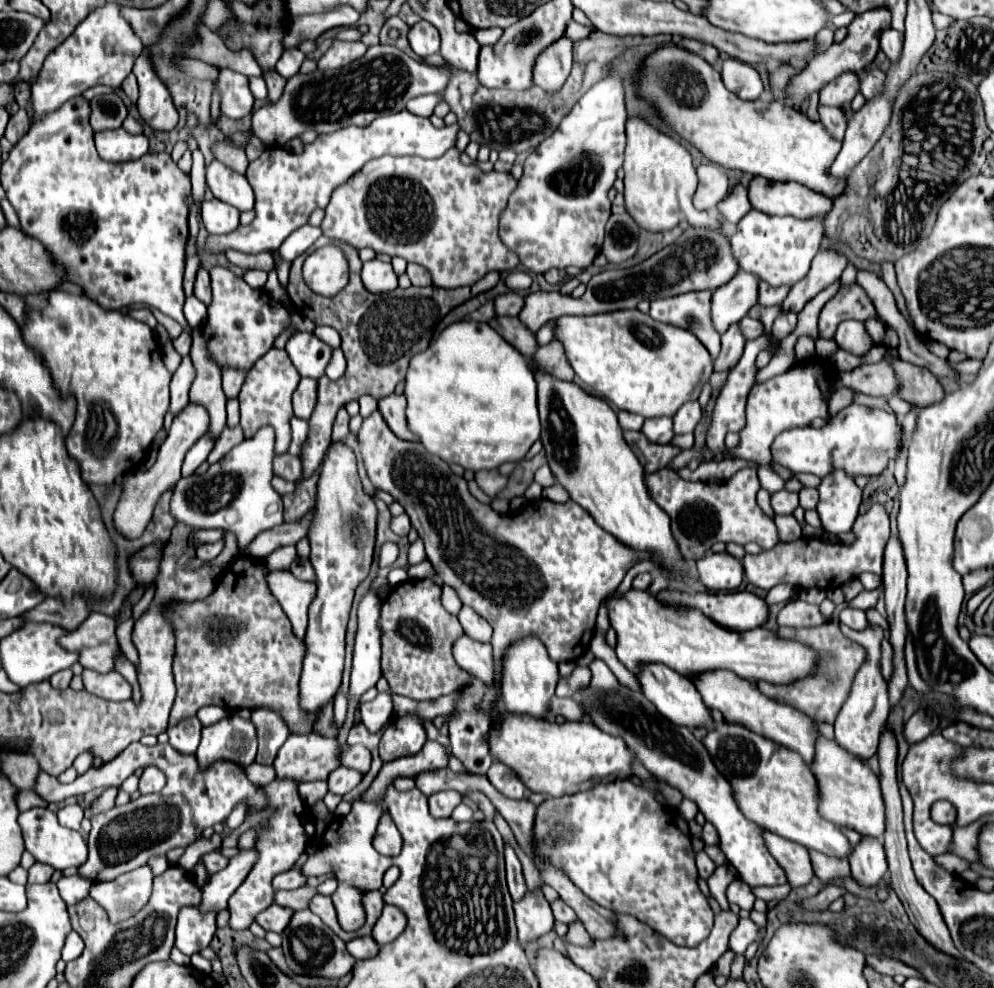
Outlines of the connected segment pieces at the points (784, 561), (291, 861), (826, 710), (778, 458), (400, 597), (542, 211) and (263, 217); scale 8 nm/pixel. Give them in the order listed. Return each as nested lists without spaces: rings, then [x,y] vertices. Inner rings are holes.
[[[873,504],[865,514],[859,514],[853,530],[857,540],[853,544],[821,544],[817,538],[801,538],[791,544],[779,544],[769,552],[745,554],[743,568],[747,580],[763,590],[771,590],[777,584],[789,582],[801,588],[839,588],[849,580],[855,580],[861,572],[873,572],[881,576],[883,548],[889,540],[889,516],[883,504]]]
[[[273,780],[271,784],[261,788],[267,796],[267,810],[271,810],[271,816],[263,820],[261,824],[253,826],[251,830],[257,832],[257,862],[253,864],[251,872],[243,880],[243,884],[237,888],[237,892],[229,898],[229,928],[233,930],[245,930],[251,926],[253,918],[257,912],[265,910],[267,906],[273,904],[273,894],[271,894],[271,880],[275,874],[285,872],[295,866],[297,858],[303,854],[307,842],[315,834],[315,824],[303,824],[301,816],[309,814],[307,804],[299,798],[297,784],[291,780]]]
[[[827,622],[821,624],[817,628],[779,628],[777,632],[781,638],[795,638],[801,640],[813,648],[817,648],[819,652],[833,652],[837,658],[835,662],[829,662],[827,672],[823,668],[823,672],[819,672],[815,678],[807,678],[807,680],[797,680],[797,684],[787,684],[787,686],[775,686],[775,684],[761,684],[759,690],[767,696],[773,698],[777,702],[789,704],[797,710],[801,710],[803,714],[807,714],[813,720],[825,720],[825,722],[833,722],[839,708],[843,706],[843,702],[849,696],[849,688],[851,688],[851,680],[853,674],[857,672],[857,668],[863,664],[865,660],[865,648],[853,640],[849,640],[841,628],[839,622]]]
[[[851,404],[843,408],[827,426],[823,428],[789,428],[777,434],[773,444],[773,462],[791,472],[809,472],[819,478],[835,468],[845,470],[849,476],[871,476],[879,474],[883,468],[891,466],[897,444],[893,442],[897,434],[897,418],[877,408],[865,408]]]
[[[409,580],[399,584],[383,600],[381,608],[381,672],[389,680],[389,688],[417,702],[433,702],[445,694],[457,692],[467,680],[451,654],[455,638],[463,634],[457,616],[449,614],[441,604],[441,586],[433,580]]]
[[[617,74],[603,76],[595,82],[563,118],[553,136],[545,138],[533,154],[525,160],[523,176],[517,190],[511,194],[507,208],[499,220],[499,236],[507,248],[519,254],[521,264],[529,272],[543,274],[551,268],[587,268],[601,252],[605,222],[611,216],[611,202],[607,198],[609,188],[617,180],[617,170],[623,168],[625,150],[625,82]]]
[[[403,110],[391,116],[381,116],[363,128],[347,126],[331,134],[321,134],[313,144],[305,144],[303,154],[293,154],[285,148],[265,148],[263,154],[249,162],[247,168],[247,180],[255,192],[253,222],[249,226],[239,226],[235,232],[225,236],[209,236],[207,248],[211,252],[225,252],[227,248],[233,248],[247,254],[277,250],[289,234],[307,224],[315,208],[325,208],[331,192],[359,172],[367,160],[383,154],[437,158],[455,146],[459,130],[459,124],[435,128],[429,118]]]

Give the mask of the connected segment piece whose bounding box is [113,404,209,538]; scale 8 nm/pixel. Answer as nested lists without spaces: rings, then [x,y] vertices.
[[[189,404],[173,420],[173,426],[171,426],[169,434],[167,434],[165,442],[159,448],[159,456],[157,456],[155,464],[149,470],[133,470],[133,472],[125,474],[123,496],[121,496],[121,500],[117,504],[117,510],[115,510],[115,516],[113,516],[115,528],[121,534],[125,534],[127,538],[139,538],[141,536],[141,532],[145,530],[145,526],[151,520],[151,514],[153,514],[153,508],[155,508],[155,502],[159,500],[159,496],[165,490],[169,490],[169,486],[175,484],[181,478],[181,462],[183,462],[185,452],[199,440],[199,436],[207,430],[207,426],[209,426],[207,410],[203,406]]]

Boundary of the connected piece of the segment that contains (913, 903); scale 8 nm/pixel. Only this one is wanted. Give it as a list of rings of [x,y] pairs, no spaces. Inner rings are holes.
[[[883,734],[881,742],[879,742],[879,768],[881,768],[881,790],[883,790],[883,798],[885,798],[885,808],[887,808],[887,830],[885,830],[885,854],[887,854],[887,862],[889,862],[889,874],[891,874],[891,886],[895,890],[895,894],[899,896],[899,900],[905,906],[905,912],[909,916],[909,920],[915,924],[915,928],[919,930],[921,936],[925,936],[935,948],[953,954],[953,956],[961,956],[957,952],[957,948],[951,942],[949,930],[945,926],[945,922],[941,920],[941,912],[937,902],[923,890],[923,886],[917,882],[913,868],[911,868],[911,860],[907,854],[907,840],[905,840],[905,830],[903,830],[903,808],[901,808],[901,796],[899,796],[899,788],[897,788],[897,742],[893,738],[893,734]]]

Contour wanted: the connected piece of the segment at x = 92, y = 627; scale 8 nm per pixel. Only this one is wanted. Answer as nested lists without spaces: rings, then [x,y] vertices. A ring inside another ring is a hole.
[[[91,612],[73,632],[59,638],[65,650],[79,654],[79,664],[95,672],[109,672],[113,656],[119,650],[115,638],[115,620],[101,612]]]

